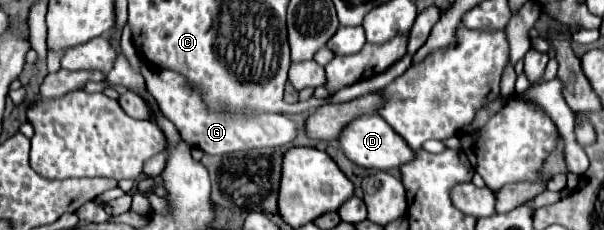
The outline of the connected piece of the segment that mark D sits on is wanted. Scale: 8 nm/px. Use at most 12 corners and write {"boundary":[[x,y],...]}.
{"boundary":[[379,114],[357,116],[339,146],[357,166],[389,170],[415,156]]}

